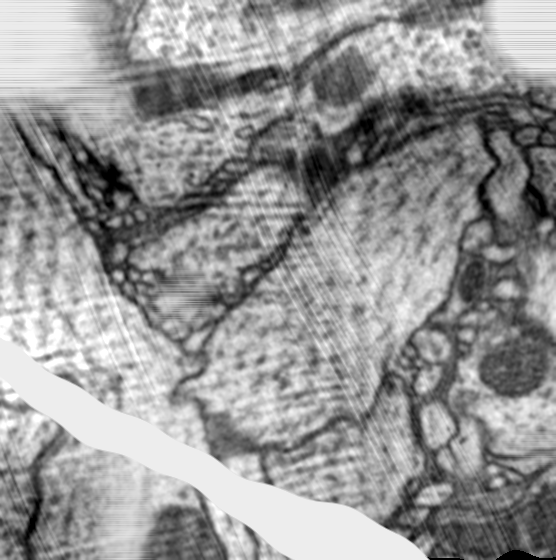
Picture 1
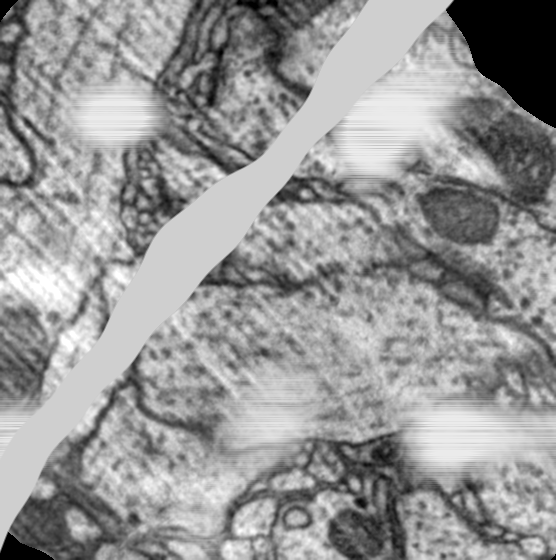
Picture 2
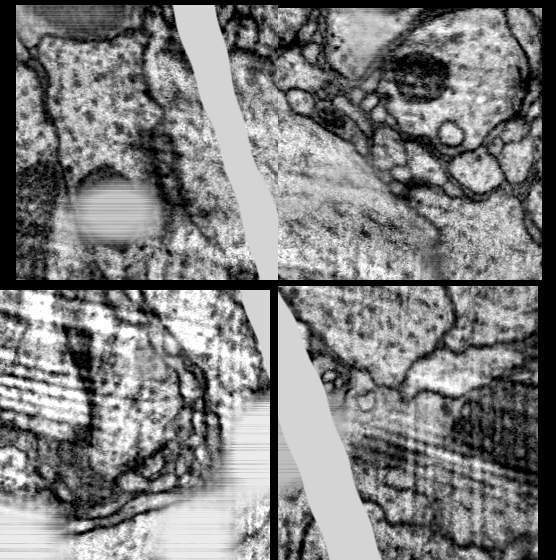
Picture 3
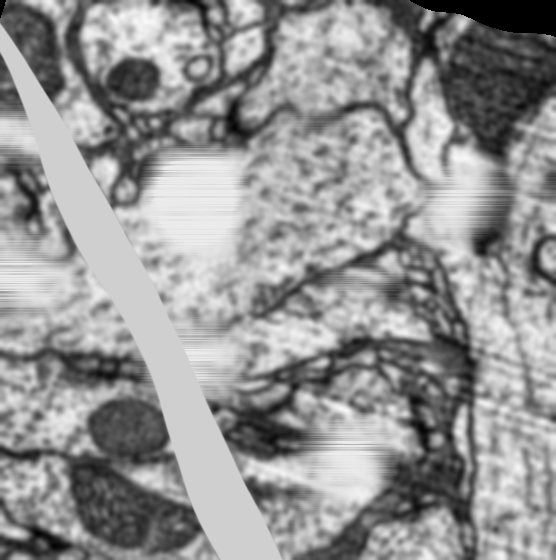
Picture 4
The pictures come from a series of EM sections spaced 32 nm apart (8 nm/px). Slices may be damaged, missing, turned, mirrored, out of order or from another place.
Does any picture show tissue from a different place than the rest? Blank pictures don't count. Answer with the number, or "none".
none

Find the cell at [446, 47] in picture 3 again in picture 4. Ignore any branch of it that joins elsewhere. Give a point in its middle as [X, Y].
[136, 50]

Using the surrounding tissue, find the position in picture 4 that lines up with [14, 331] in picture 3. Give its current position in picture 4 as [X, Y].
[266, 498]

